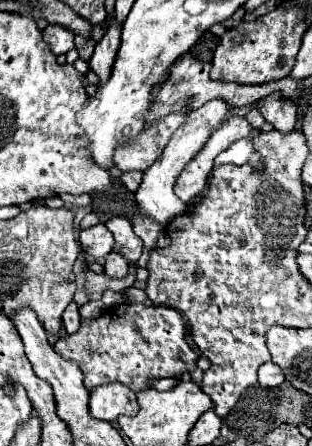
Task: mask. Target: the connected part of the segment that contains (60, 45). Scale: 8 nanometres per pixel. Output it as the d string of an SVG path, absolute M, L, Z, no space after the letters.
M47 26L45 32L43 32L43 40L49 44L51 52L53 54L67 54L71 48L75 48L75 34L69 32L67 28L63 26Z

